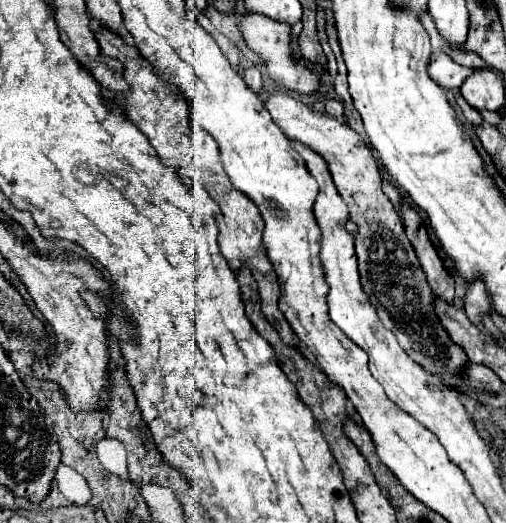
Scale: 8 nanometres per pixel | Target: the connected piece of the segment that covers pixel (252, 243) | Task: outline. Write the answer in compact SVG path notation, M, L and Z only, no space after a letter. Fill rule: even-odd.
M92 21L92 31L96 33L96 39L100 43L100 53L106 57L118 59L124 65L124 77L130 83L130 95L124 99L120 97L118 103L126 111L128 119L148 137L148 141L152 143L152 147L158 153L160 163L176 169L176 173L182 177L182 181L198 183L200 179L204 179L204 187L208 189L210 197L218 203L220 213L222 213L218 219L220 253L226 257L226 261L242 263L252 271L252 275L258 283L260 297L262 297L264 317L280 333L280 337L286 345L300 351L298 337L294 335L294 331L290 329L290 325L286 323L284 315L278 309L280 287L278 287L278 277L272 269L272 263L268 261L264 247L262 247L262 229L264 229L262 215L260 215L258 207L254 205L254 201L250 201L244 193L240 193L238 189L234 189L230 185L230 181L222 169L220 149L218 149L214 137L204 133L204 129L200 129L200 125L196 125L196 121L192 121L192 107L188 105L188 99L174 85L164 81L162 77L158 77L152 71L150 63L140 55L140 51L134 45L128 45L126 39L104 29L98 21Z

